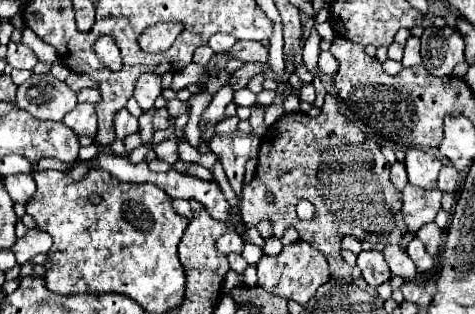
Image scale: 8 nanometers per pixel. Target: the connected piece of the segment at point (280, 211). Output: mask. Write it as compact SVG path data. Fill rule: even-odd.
M326 94L324 104L319 117L309 117L303 113L287 113L283 115L275 125L269 127L269 131L263 135L263 143L259 149L259 165L253 181L243 187L241 195L241 219L247 223L247 227L257 227L259 221L271 219L273 231L277 239L283 237L283 233L289 227L295 227L303 241L317 247L329 261L331 275L333 277L359 277L361 271L357 267L347 265L339 253L341 253L341 239L345 235L351 235L359 241L369 243L399 243L401 237L407 233L401 213L403 201L401 193L395 189L395 185L389 181L389 167L391 163L385 161L379 145L363 131L359 125L349 117L349 109L340 105L336 96ZM273 193L275 203L267 203L265 195ZM299 199L307 199L315 207L315 217L309 221L301 221L295 213L295 205Z

